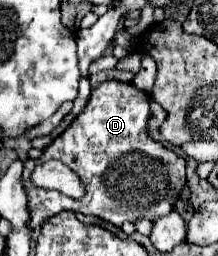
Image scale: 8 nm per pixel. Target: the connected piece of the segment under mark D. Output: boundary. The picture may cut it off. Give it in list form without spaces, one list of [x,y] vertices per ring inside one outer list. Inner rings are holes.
[[[101,82],[93,88],[85,110],[73,120],[71,126],[67,126],[63,134],[59,134],[59,138],[55,138],[43,150],[41,158],[25,162],[23,188],[29,200],[27,228],[31,232],[41,228],[47,218],[63,210],[93,214],[105,222],[111,222],[113,226],[121,226],[123,222],[137,222],[141,218],[155,222],[173,210],[183,186],[187,184],[187,162],[149,136],[149,102],[149,94],[129,82]],[[51,158],[63,160],[71,170],[79,174],[87,188],[87,194],[83,198],[73,200],[59,190],[35,188],[31,184],[33,168]]]

